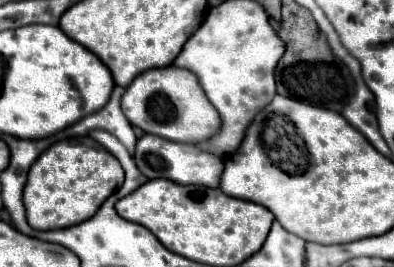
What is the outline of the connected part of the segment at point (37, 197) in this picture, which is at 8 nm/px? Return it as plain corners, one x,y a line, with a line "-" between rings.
72,137
48,147
28,171
24,207
30,227
40,231
64,229
90,219
98,207
124,183
118,159
90,137

